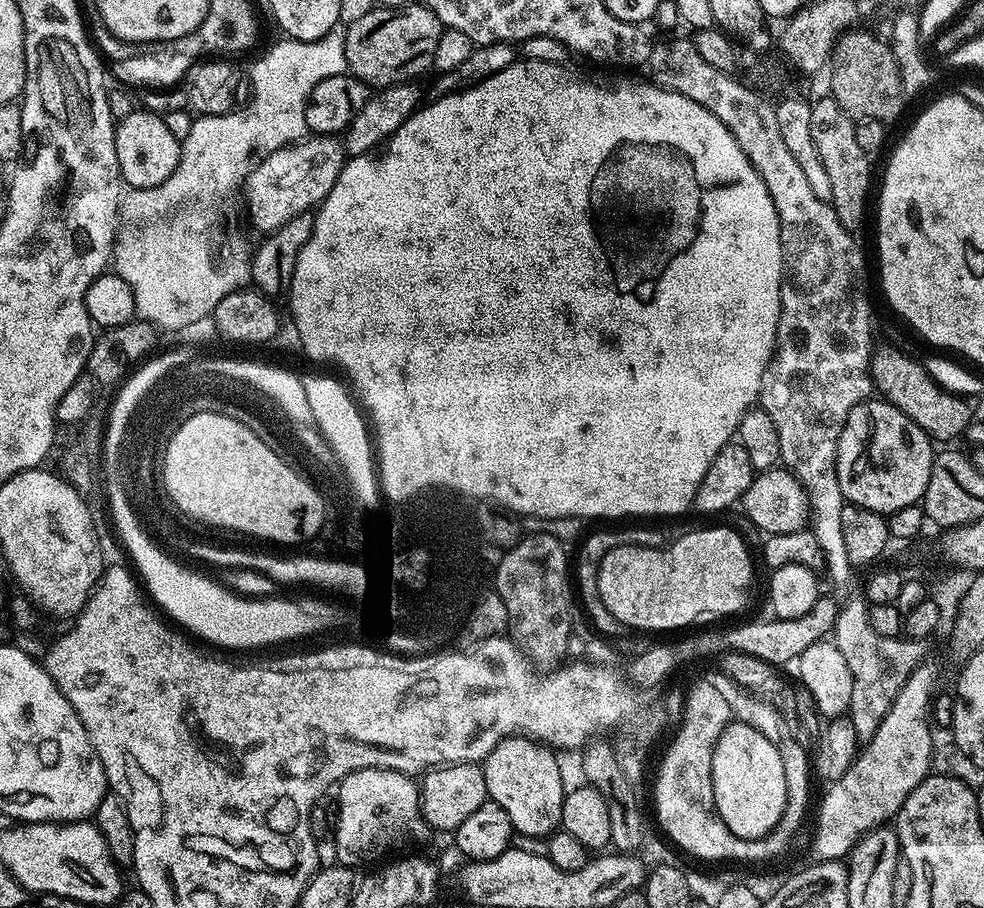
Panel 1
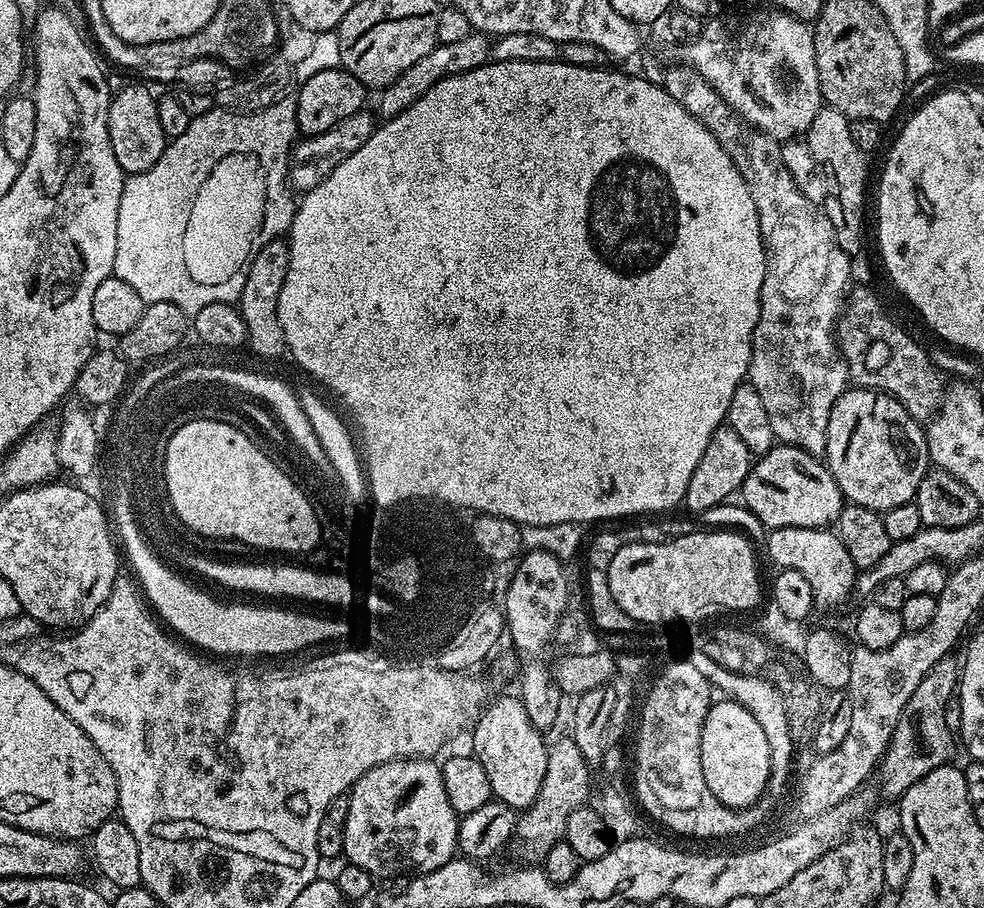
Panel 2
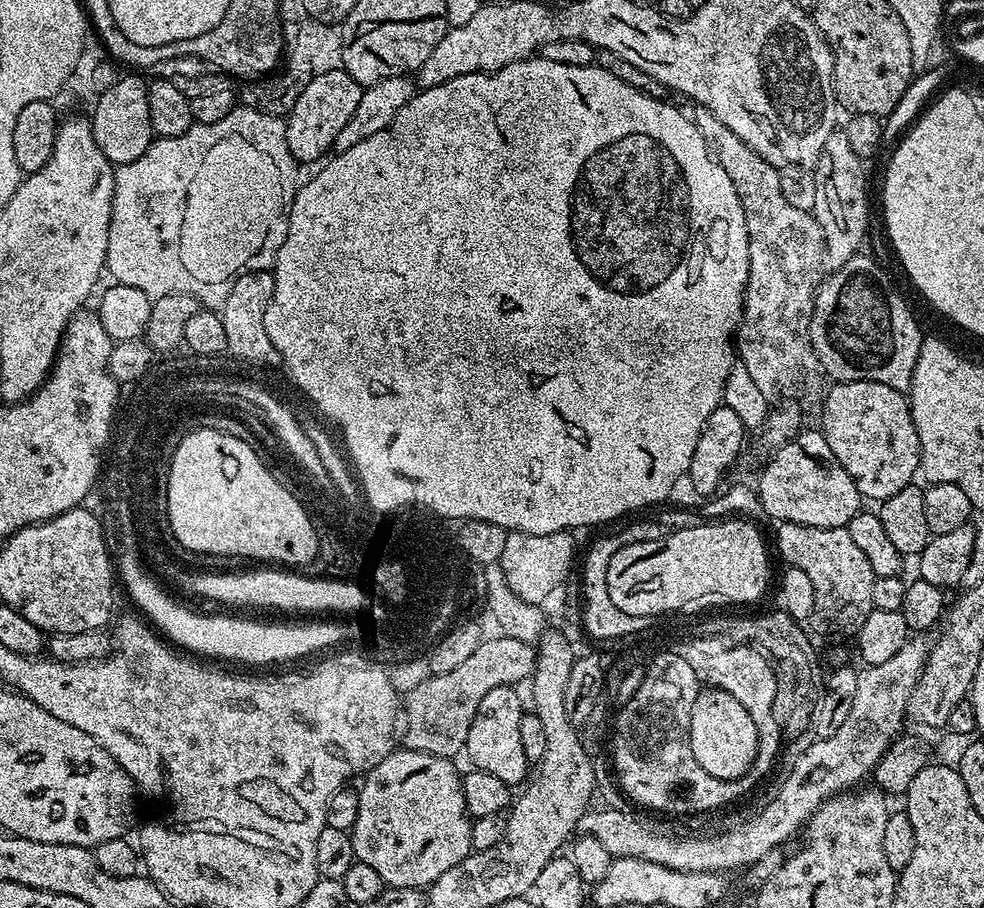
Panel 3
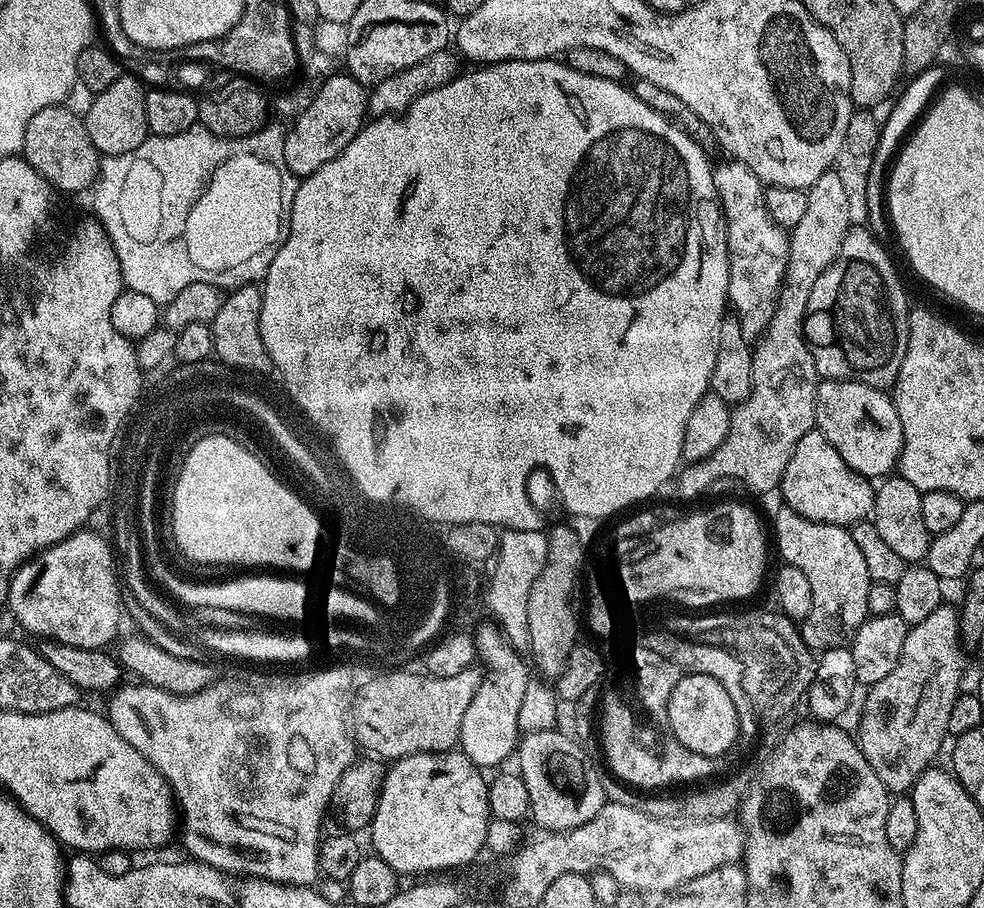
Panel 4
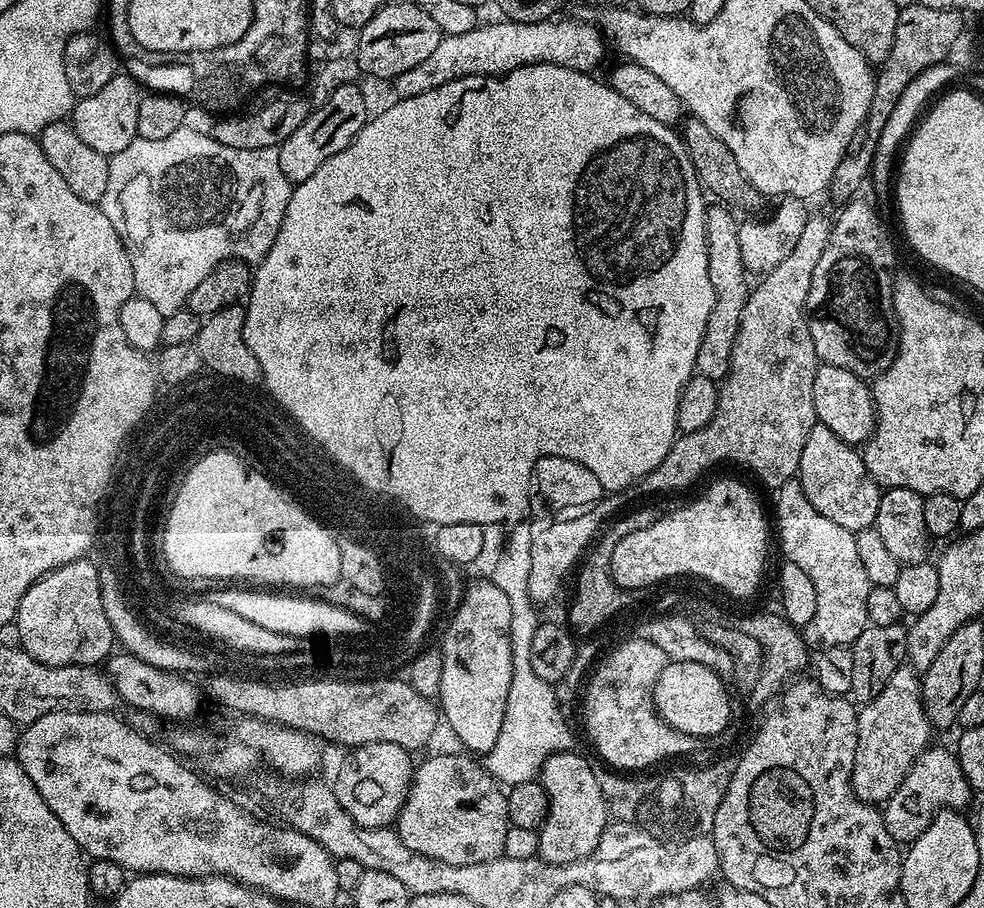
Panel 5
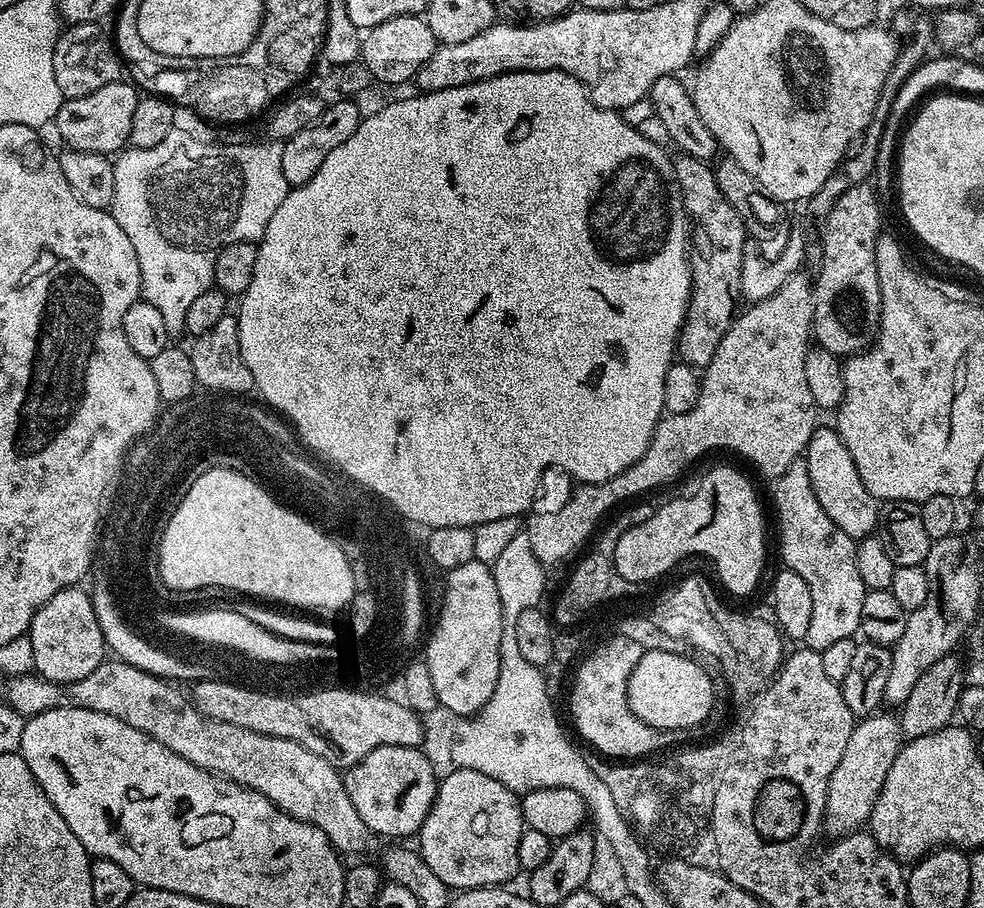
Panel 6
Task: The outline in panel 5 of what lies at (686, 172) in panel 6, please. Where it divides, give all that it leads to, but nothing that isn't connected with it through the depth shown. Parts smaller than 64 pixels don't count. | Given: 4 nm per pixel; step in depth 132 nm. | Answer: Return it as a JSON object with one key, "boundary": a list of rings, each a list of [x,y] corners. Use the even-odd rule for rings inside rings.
{"boundary":[[[715,206],[707,209],[706,238],[708,239],[708,269],[710,286],[714,286],[714,306],[702,334],[702,344],[698,346],[696,372],[699,375],[720,382],[728,374],[742,310],[748,301],[750,291],[749,273],[742,262],[742,246],[738,246],[738,220],[727,207]]]}

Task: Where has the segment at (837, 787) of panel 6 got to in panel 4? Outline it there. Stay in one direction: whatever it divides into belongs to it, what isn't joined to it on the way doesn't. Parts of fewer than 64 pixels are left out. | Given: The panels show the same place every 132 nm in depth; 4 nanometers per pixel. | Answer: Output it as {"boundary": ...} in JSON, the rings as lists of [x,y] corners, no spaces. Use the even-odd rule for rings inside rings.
{"boundary":[[[940,604],[934,614],[909,627],[906,642],[902,642],[902,654],[898,654],[898,666],[894,666],[894,670],[890,670],[882,682],[867,689],[868,701],[864,704],[864,714],[860,720],[858,743],[866,762],[870,762],[874,774],[882,778],[892,794],[907,793],[916,779],[933,767],[935,760],[932,759],[939,754],[948,736],[950,709],[962,691],[960,679],[964,676],[966,649],[960,642],[960,617],[957,609],[952,609],[950,604]]]}

